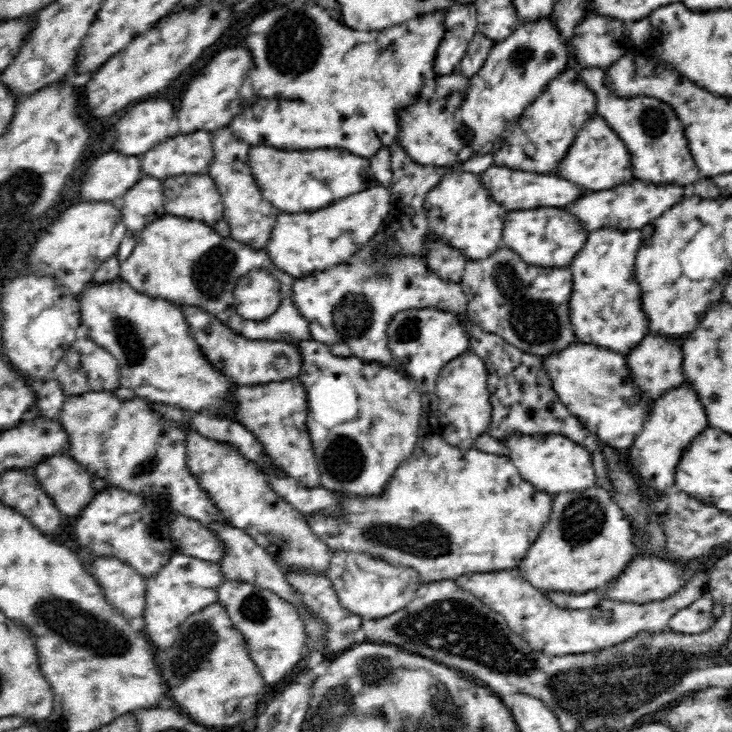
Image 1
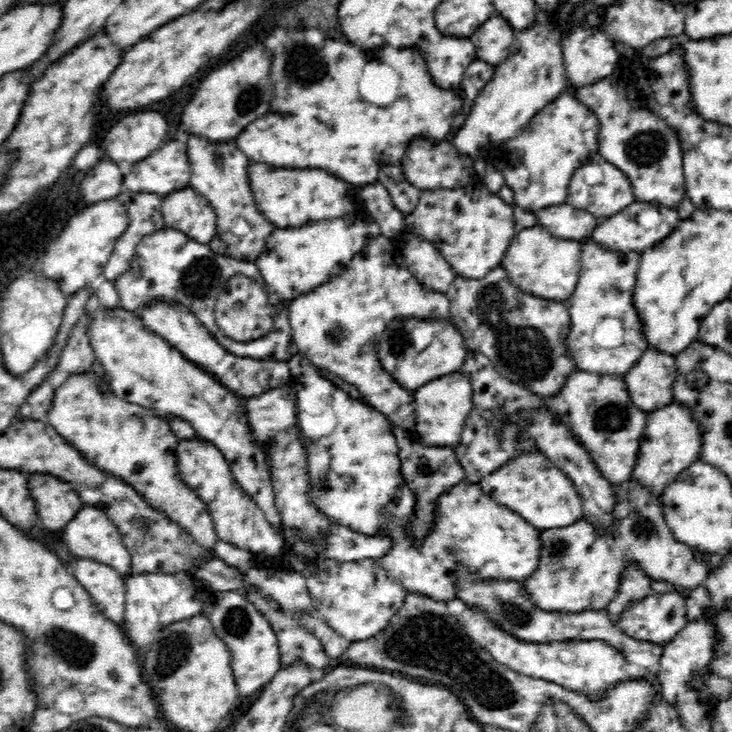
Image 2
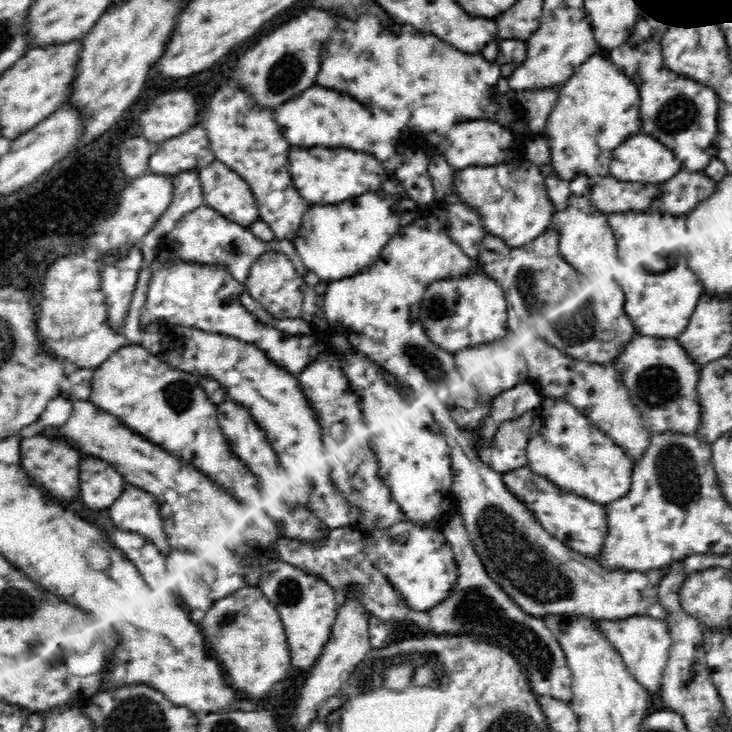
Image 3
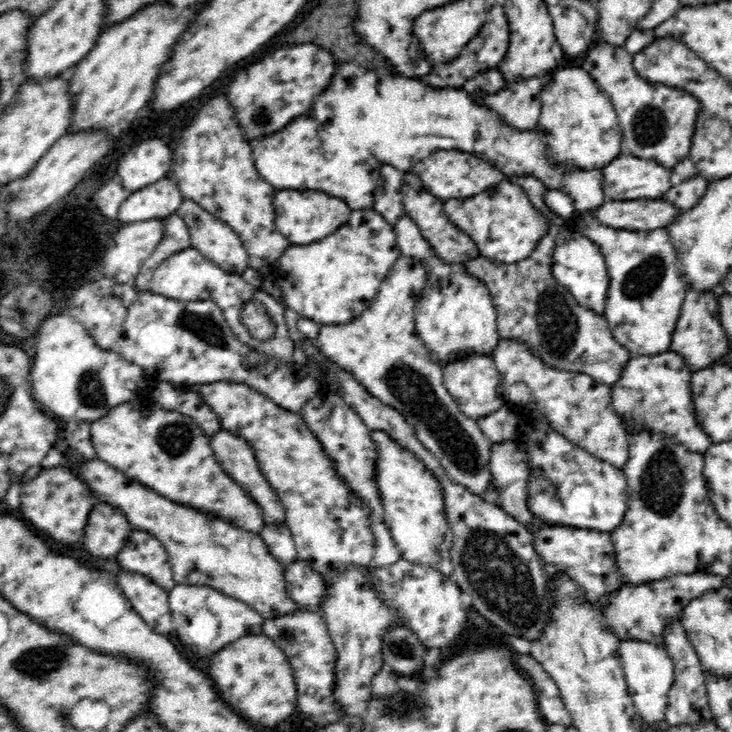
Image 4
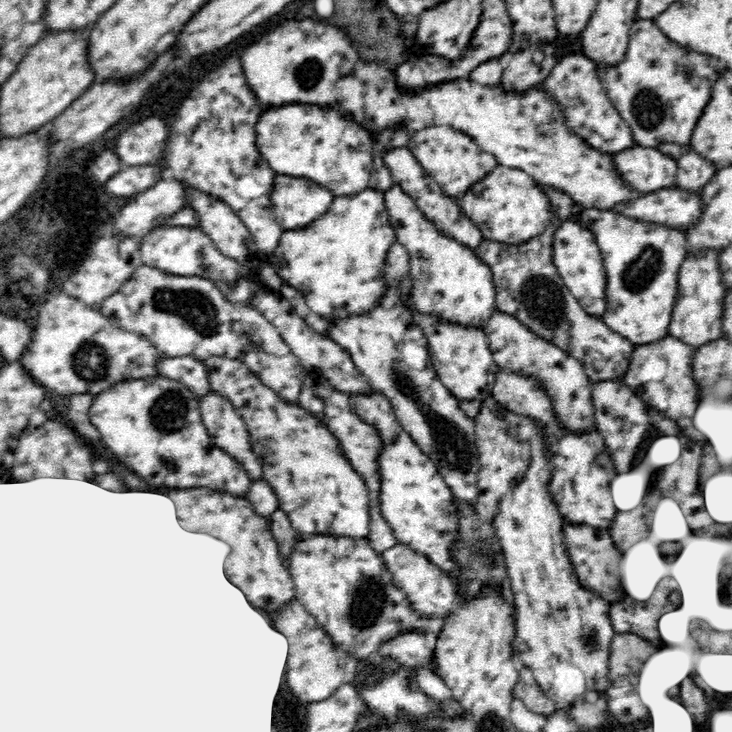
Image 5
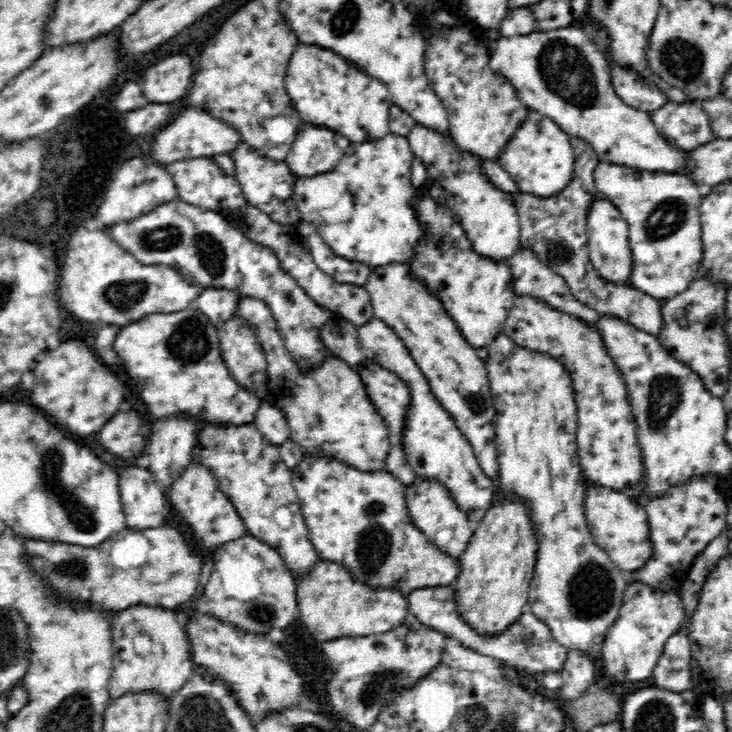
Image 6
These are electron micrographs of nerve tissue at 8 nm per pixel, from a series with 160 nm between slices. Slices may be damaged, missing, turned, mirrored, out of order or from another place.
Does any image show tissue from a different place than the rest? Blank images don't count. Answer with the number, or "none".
none

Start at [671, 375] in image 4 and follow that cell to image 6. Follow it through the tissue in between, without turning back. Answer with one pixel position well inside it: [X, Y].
[696, 333]

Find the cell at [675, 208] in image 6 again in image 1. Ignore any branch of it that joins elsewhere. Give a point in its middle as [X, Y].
[607, 309]

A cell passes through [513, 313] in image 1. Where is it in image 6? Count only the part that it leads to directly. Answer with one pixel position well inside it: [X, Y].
[556, 227]

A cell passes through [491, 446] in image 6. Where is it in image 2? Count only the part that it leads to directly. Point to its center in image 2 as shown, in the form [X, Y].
[337, 326]

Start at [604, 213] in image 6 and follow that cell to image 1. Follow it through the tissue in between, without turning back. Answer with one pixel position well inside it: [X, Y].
[548, 237]

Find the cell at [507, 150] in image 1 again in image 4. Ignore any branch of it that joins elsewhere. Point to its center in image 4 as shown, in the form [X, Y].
[582, 127]

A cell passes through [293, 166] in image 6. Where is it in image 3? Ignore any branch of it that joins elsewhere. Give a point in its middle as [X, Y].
[325, 176]

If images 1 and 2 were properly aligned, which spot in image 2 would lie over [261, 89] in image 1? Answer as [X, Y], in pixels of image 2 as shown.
[255, 108]

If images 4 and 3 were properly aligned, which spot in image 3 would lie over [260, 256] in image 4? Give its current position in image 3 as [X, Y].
[280, 213]

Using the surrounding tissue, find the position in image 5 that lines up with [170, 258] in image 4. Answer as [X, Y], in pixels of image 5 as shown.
[163, 238]

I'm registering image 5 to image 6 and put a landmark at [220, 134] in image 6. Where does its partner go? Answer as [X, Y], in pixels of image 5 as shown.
[198, 193]

